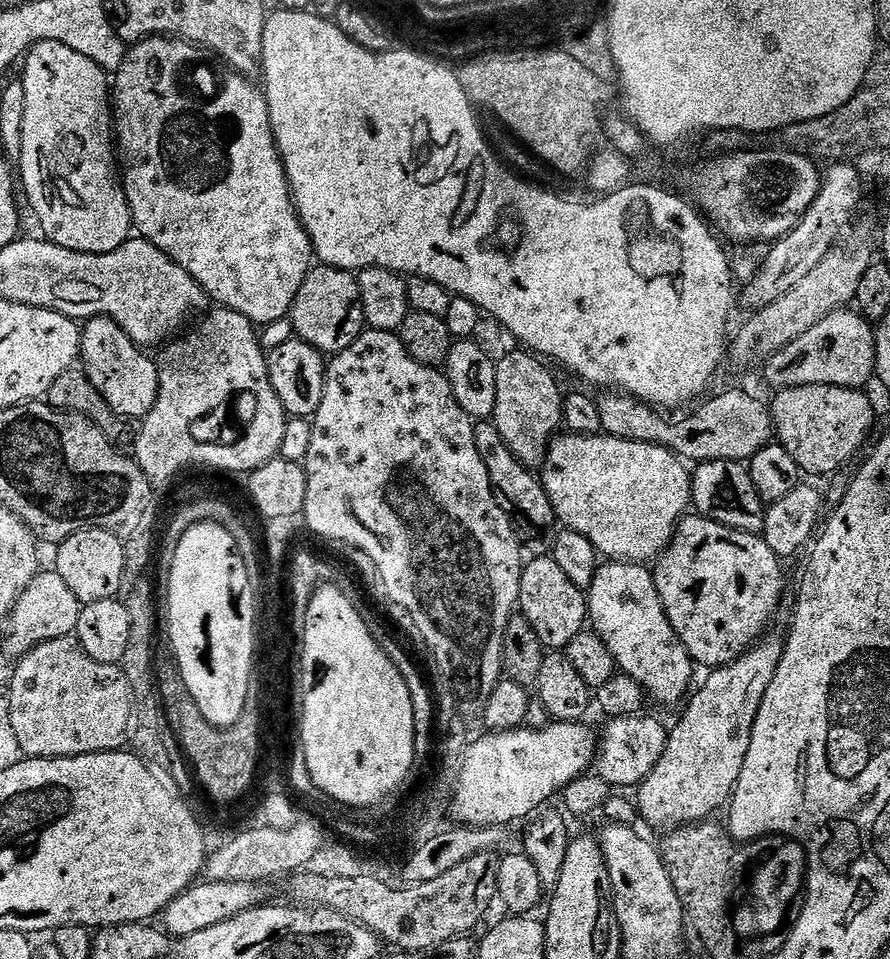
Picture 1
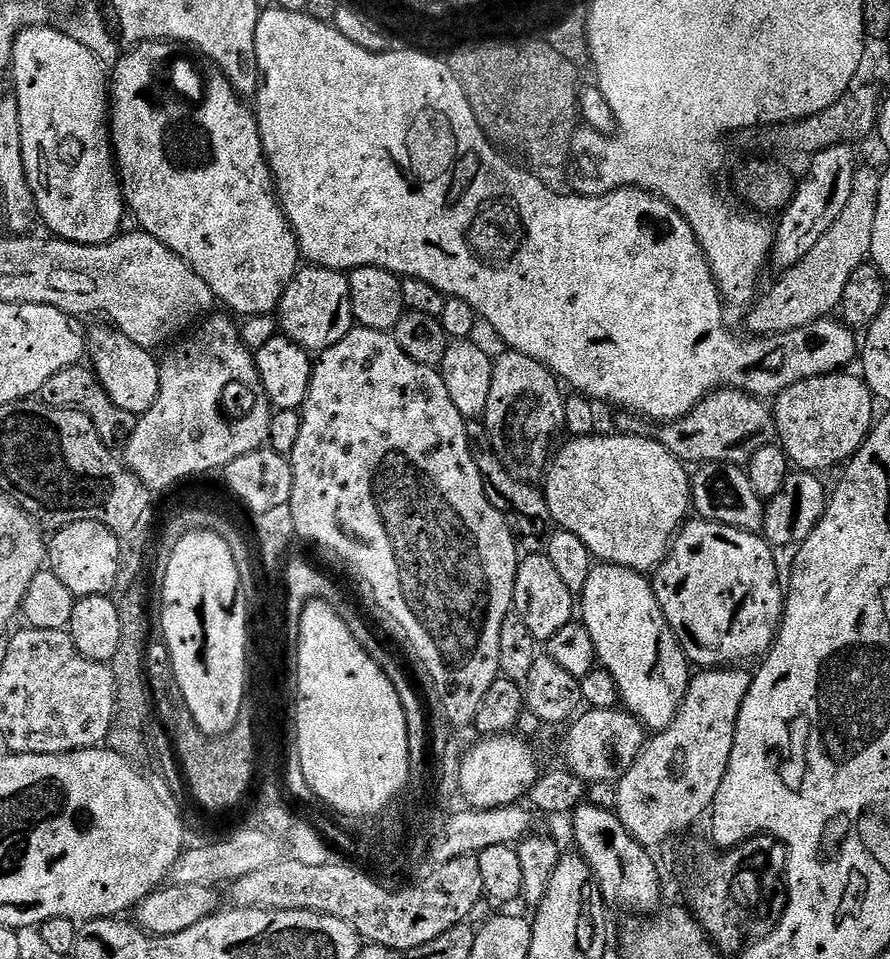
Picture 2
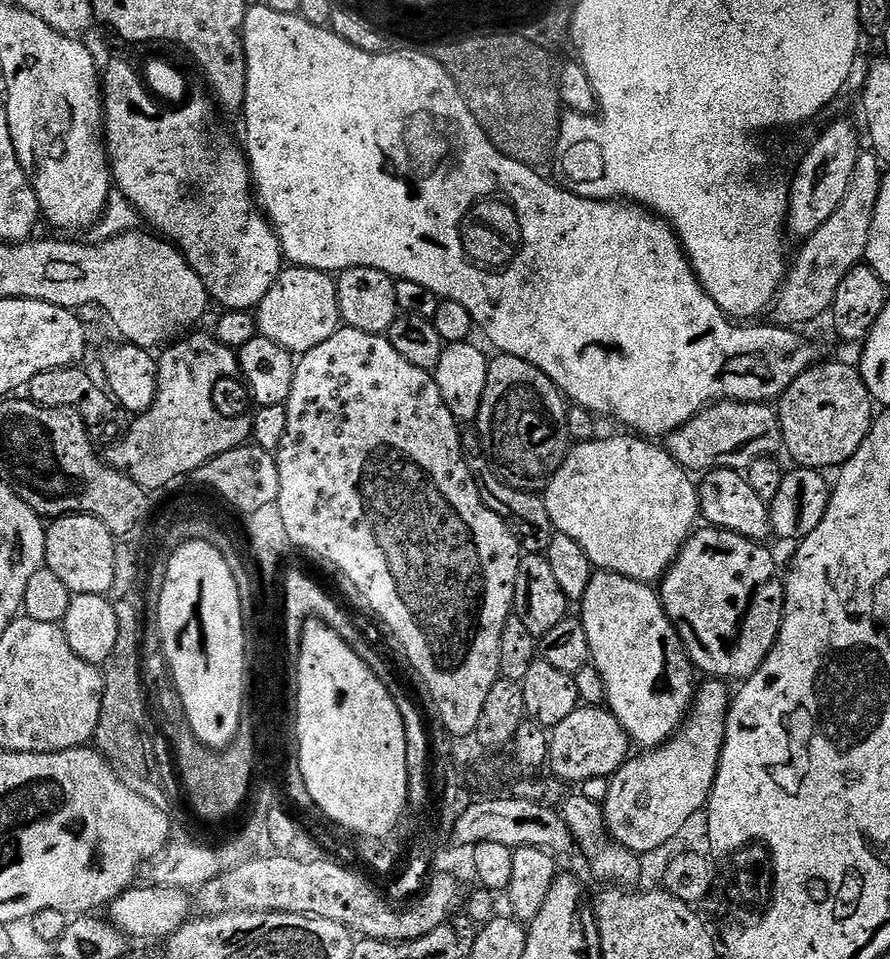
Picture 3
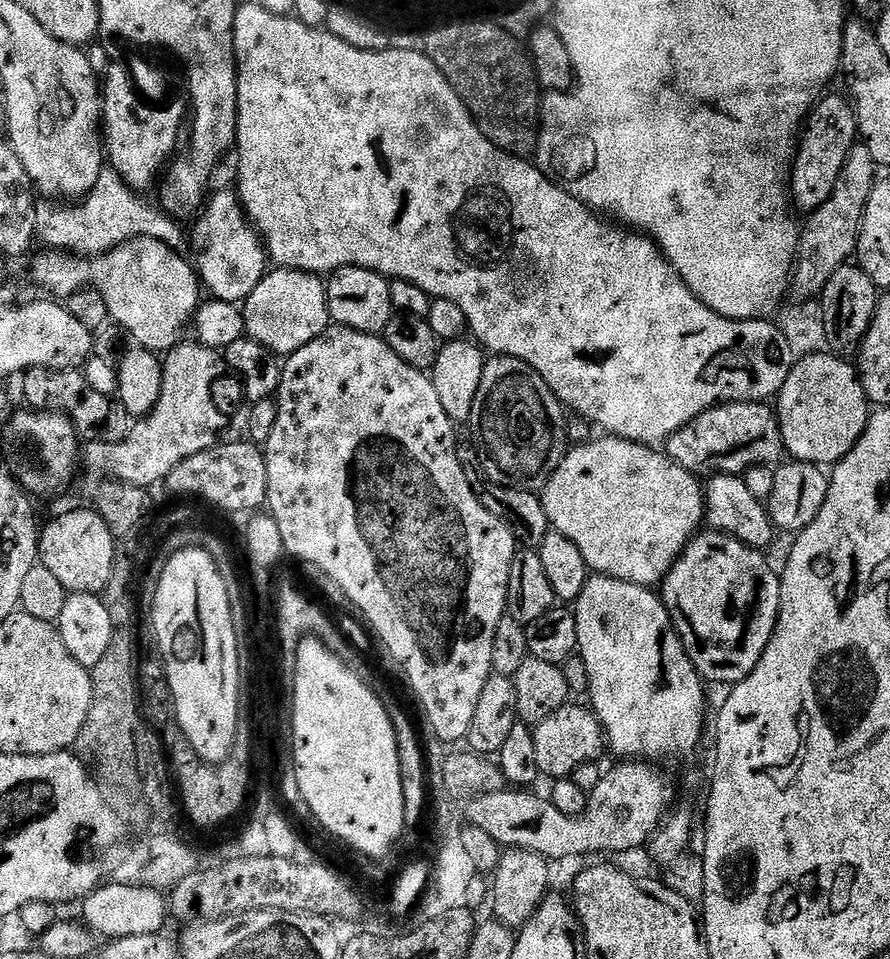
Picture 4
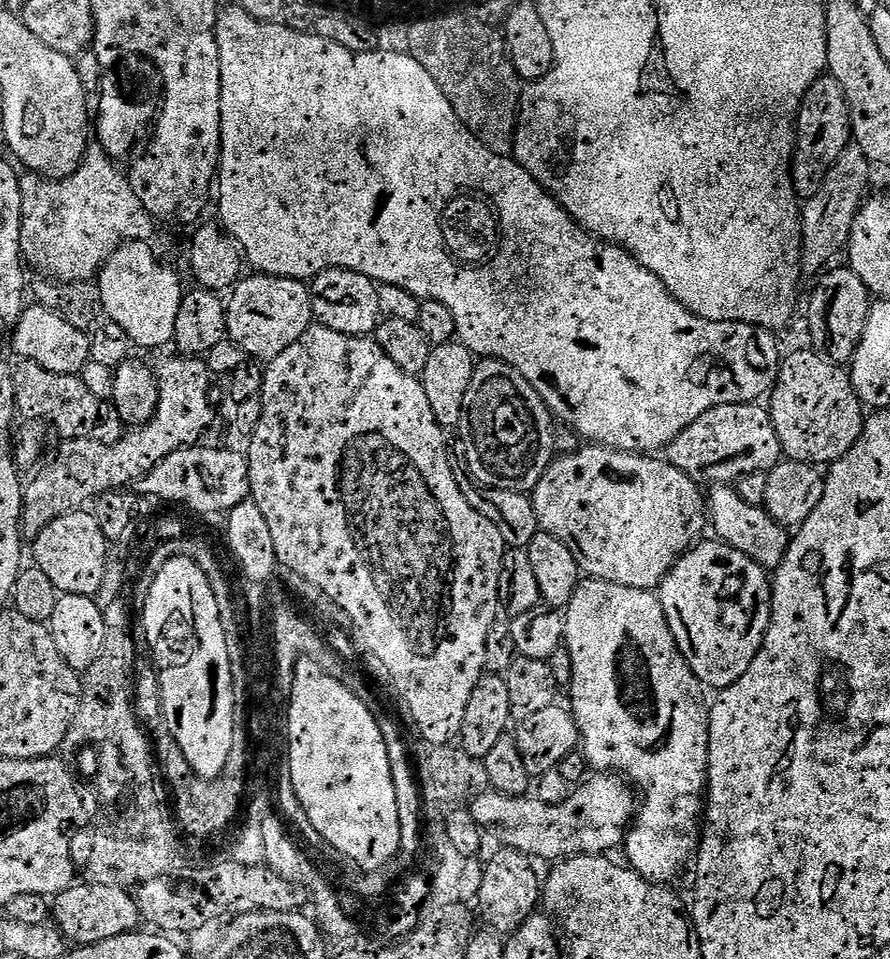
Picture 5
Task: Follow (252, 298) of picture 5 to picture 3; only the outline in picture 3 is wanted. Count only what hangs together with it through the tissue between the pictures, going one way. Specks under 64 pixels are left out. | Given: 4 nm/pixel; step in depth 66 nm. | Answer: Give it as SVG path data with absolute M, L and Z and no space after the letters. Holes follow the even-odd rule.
M285 267L266 298L262 298L255 309L259 331L276 344L281 344L287 352L303 354L314 350L314 346L326 342L326 338L333 336L341 327L340 312L332 312L332 316L328 316L328 304L332 304L332 289L336 285L337 281L329 273L313 268ZM304 276L316 276L316 280L304 280ZM320 304L324 304L324 313L316 316L316 308L320 308Z

